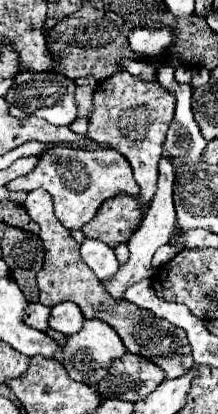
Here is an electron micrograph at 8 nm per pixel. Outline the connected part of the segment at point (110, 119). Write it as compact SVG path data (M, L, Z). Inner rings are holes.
M118 71L110 79L100 81L94 93L94 111L90 115L88 137L96 139L98 143L108 143L130 161L134 169L134 179L140 185L136 201L142 213L148 211L150 201L156 193L158 163L164 155L166 131L170 127L174 107L176 107L174 93L166 91L158 79L142 81L140 77L134 77L126 71Z

